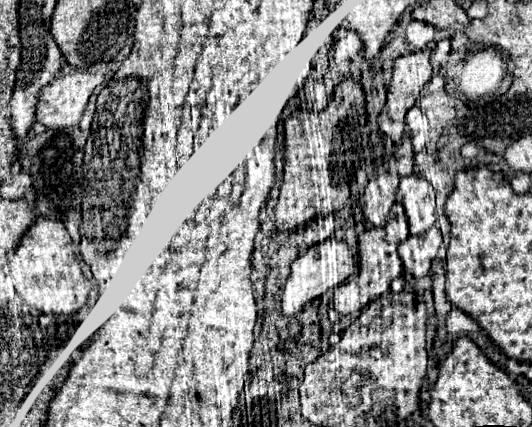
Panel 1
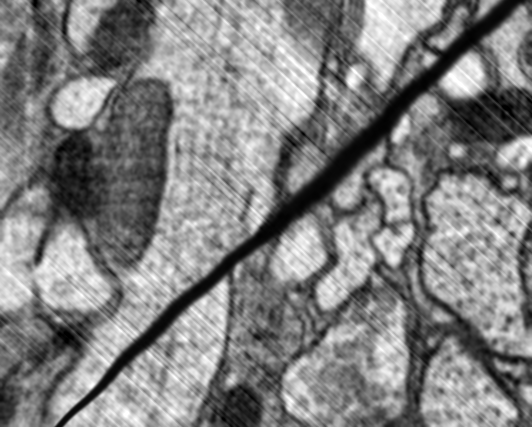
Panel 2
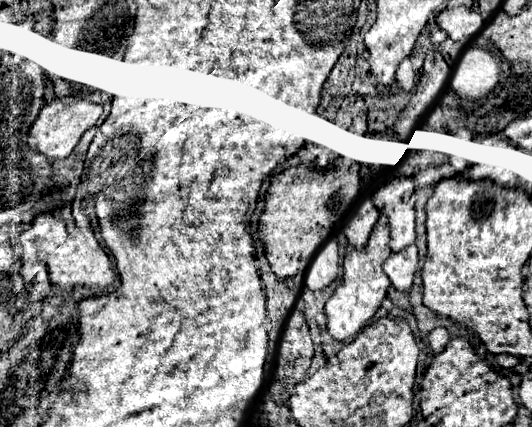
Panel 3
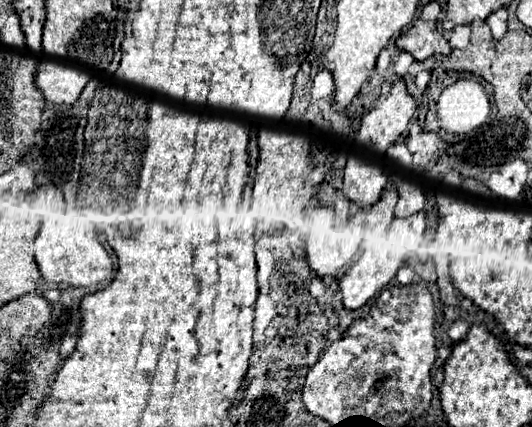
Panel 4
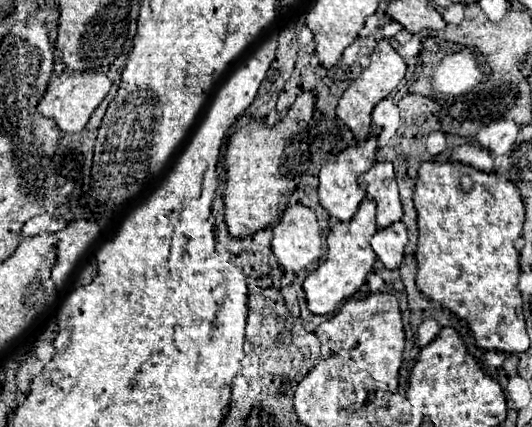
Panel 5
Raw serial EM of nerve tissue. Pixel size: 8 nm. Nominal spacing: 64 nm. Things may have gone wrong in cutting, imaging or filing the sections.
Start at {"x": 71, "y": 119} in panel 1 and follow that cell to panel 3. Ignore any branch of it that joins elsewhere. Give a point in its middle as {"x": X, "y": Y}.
{"x": 59, "y": 128}

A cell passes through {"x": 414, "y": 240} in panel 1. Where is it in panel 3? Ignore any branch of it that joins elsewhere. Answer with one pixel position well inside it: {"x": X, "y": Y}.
{"x": 400, "y": 268}

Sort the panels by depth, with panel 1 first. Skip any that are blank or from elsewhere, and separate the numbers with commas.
1, 2, 4, 5, 3

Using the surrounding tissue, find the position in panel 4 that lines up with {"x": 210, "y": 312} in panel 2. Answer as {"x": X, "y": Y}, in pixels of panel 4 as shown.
{"x": 235, "y": 317}

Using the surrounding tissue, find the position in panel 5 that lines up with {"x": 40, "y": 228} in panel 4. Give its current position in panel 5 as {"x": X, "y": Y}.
{"x": 56, "y": 265}

